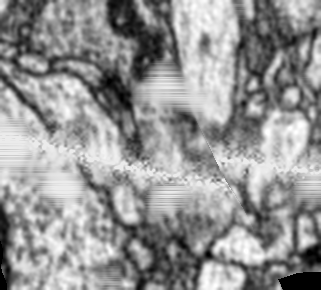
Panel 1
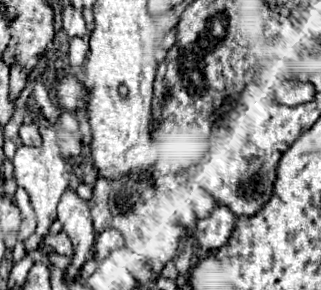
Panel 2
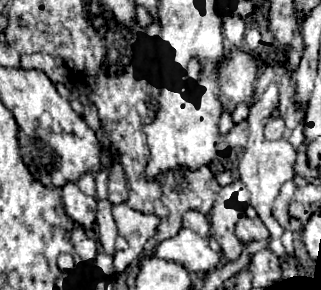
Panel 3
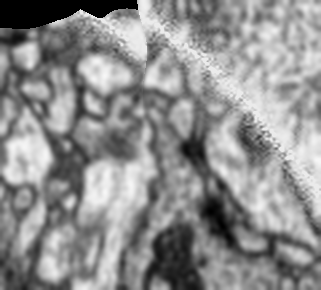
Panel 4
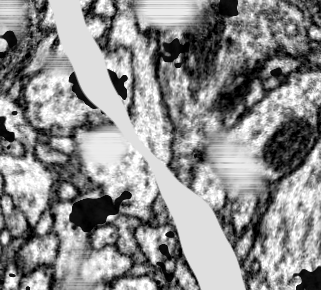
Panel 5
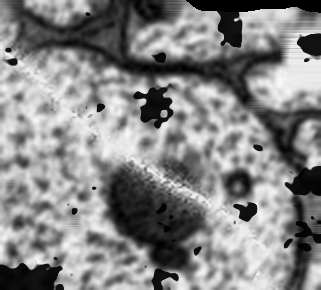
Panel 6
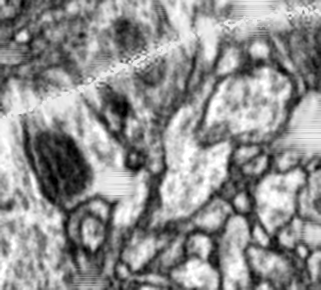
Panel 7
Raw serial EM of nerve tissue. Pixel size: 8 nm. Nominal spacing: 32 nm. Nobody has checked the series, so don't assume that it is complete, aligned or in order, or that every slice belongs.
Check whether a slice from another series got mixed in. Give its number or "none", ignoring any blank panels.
6

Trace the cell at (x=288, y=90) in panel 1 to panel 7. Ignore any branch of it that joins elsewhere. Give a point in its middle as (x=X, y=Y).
(x=288, y=159)

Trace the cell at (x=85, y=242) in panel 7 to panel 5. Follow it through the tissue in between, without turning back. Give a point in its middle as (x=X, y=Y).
(x=241, y=213)

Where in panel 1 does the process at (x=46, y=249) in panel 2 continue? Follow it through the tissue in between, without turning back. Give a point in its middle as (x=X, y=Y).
(x=278, y=196)

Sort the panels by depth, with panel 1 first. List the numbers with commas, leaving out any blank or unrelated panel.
1, 2, 3, 4, 5, 7

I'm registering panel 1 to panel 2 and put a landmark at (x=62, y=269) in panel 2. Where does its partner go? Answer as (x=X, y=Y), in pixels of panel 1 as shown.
(x=279, y=221)

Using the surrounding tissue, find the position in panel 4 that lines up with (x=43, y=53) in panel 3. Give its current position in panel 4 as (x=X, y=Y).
(x=248, y=254)

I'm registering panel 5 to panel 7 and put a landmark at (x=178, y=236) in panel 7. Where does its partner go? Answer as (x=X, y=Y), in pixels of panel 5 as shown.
(x=125, y=229)

